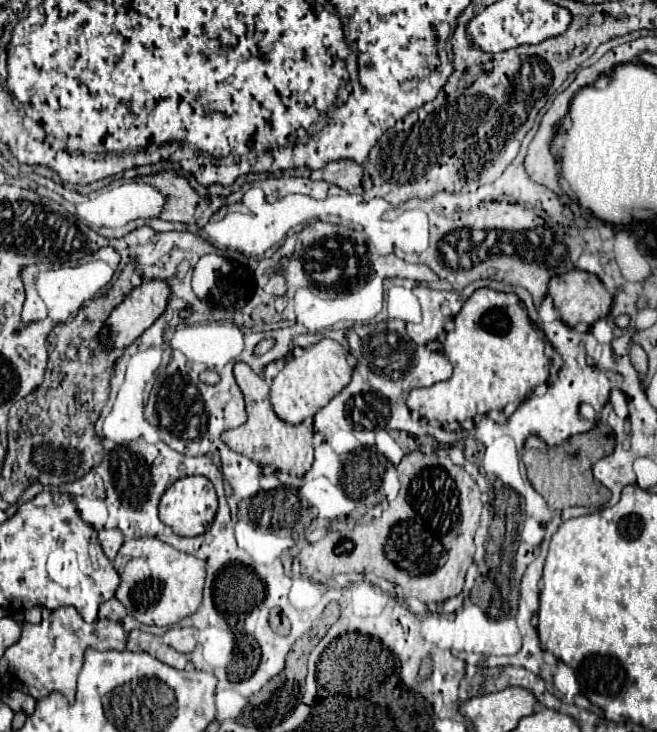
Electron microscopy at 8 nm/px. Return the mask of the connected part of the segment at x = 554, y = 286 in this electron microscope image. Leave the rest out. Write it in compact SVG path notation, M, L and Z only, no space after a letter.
M572 269L564 275L556 275L550 279L548 285L548 293L554 299L554 307L560 313L560 319L568 325L568 327L576 327L578 323L586 323L592 325L598 319L604 319L610 313L610 305L612 305L612 295L608 293L608 289L604 287L604 283L586 271L578 271Z

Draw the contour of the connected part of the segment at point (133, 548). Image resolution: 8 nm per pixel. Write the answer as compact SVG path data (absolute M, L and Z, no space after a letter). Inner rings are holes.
M156 537L126 541L114 559L114 567L120 575L116 599L120 599L140 623L172 627L180 619L194 615L202 603L206 563L190 553L182 553L172 545L166 545Z

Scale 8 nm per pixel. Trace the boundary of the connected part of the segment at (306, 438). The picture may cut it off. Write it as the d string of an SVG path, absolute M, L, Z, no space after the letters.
M238 361L234 363L234 377L238 381L240 391L244 393L244 401L246 401L246 413L248 419L244 425L224 431L222 433L222 441L236 453L242 453L246 457L250 457L252 461L256 461L258 465L266 467L266 465L274 465L278 471L286 471L290 475L304 475L314 461L314 449L312 449L312 429L306 427L304 423L300 425L290 425L282 419L276 417L270 401L268 401L268 389L270 385L256 375L246 363Z

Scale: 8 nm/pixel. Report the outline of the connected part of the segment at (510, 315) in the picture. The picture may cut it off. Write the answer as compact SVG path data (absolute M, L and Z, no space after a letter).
M486 287L476 289L454 317L454 329L446 337L444 355L454 367L452 377L446 383L414 389L408 395L410 409L440 423L462 423L478 413L484 415L492 409L504 409L510 401L524 399L536 385L544 383L550 369L544 341L536 335L518 295Z

